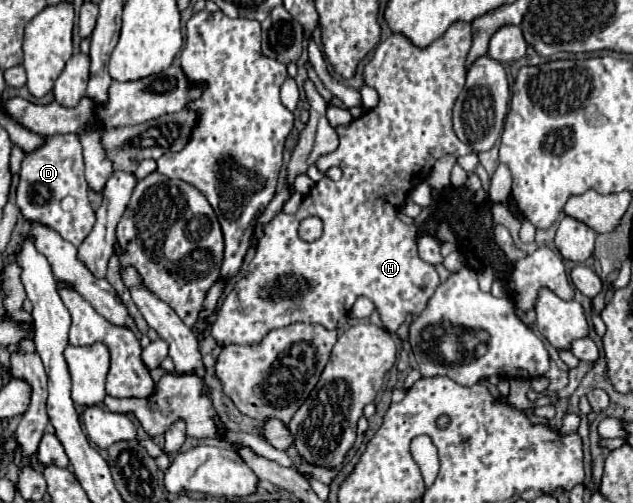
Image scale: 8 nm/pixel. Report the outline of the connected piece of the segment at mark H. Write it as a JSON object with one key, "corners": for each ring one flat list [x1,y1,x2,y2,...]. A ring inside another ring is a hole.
{"corners":[[455,22,455,24,451,24,451,28,449,28,441,38,437,38,431,46,427,46,427,48,417,48,417,46,413,46,407,38,397,36,397,34,389,36,387,40,383,40,383,42,377,46,377,50,373,52,371,62,365,64,363,82,365,82,367,86,371,86,371,88,377,90,377,94,379,94,379,104,377,104,373,110,367,110,365,114,361,114,359,118,355,118,353,122,349,122,347,126,337,126,337,128,335,128,337,134,339,134,339,146,337,146,337,150,331,152,331,154,325,154,323,158,319,158,319,162,315,162,317,168,319,168,321,172,325,172,325,170,331,168,331,166,339,166,341,172,343,172,341,180,335,182,335,180,331,180,331,178,325,176,325,178,319,180,319,182,311,188,311,192,303,198,303,202,301,202,301,206,299,206,299,210,297,210,295,214,289,216,289,214,283,214,283,212,281,212,279,216,275,216,275,218,269,222,269,226,265,228,263,238,257,242,257,250,255,250,253,260,251,260,249,266,247,266,247,274,245,274,241,280,237,280,237,282,233,284,233,288,229,290,229,294,223,298,223,302,221,302,221,306,219,306,217,318,215,318,213,326,211,326,211,336,217,340,217,344,257,344,269,330,283,328,283,326,289,326,289,324,295,324,295,322,323,324,325,328,333,330,333,328,337,326,339,318,345,316,345,314,353,308,353,304,355,304,355,300,357,300,359,296,365,296,365,298,373,300,377,312,381,314,383,326,385,326,389,332,395,332,395,330,407,320,407,316,419,316,419,314,427,308,427,302,431,300,431,294,435,294,435,290,437,290,437,286,441,284,441,280,439,280,437,268,431,266,429,262,423,262,423,260,419,258,419,254,417,254,417,226,415,226,415,224,405,224,405,222,401,222,397,214,399,214,401,206,405,204,407,194,409,194,423,178,429,176,429,172,431,172,433,164,437,162,437,158,447,156,447,154,453,154,453,156,459,158,459,156,465,156,465,154,471,154,471,152,473,152,471,146,463,144,463,142,455,136,453,126,451,126,451,110,453,110,453,104,455,104,455,100,457,100,457,96,459,96,459,90,465,86,465,60,467,60,469,48,471,48,471,24,467,24,467,22],[307,216,317,216,317,218,323,220,323,234,321,234,321,238,317,238,317,240,313,240,313,242,305,242,305,240,299,236,299,224,301,224]]}

